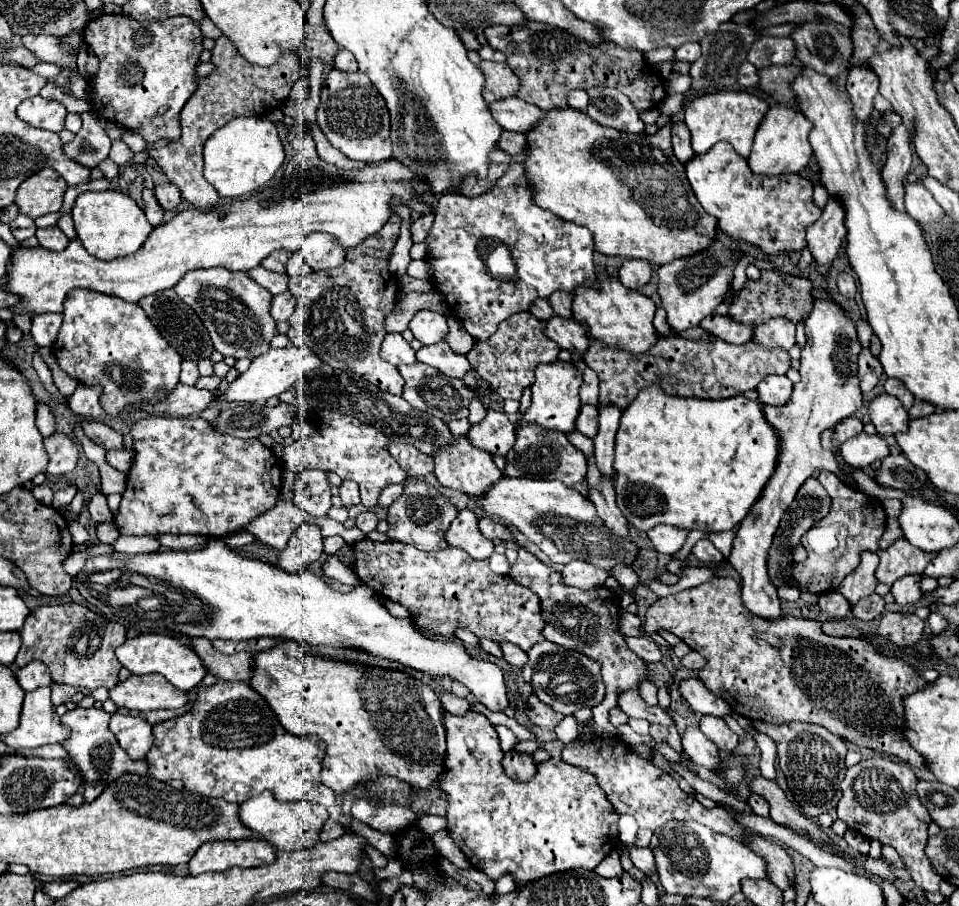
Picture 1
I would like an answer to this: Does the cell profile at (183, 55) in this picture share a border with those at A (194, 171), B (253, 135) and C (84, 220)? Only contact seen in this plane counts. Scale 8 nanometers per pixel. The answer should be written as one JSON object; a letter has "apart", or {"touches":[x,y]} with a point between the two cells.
{"A":{"touches":[180,112]},"B":"apart","C":"apart"}

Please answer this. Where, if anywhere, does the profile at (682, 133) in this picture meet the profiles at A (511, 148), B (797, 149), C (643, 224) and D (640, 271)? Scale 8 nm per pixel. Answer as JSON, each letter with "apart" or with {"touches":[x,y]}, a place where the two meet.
{"A":"apart","B":"apart","C":{"touches":[672,148]},"D":"apart"}

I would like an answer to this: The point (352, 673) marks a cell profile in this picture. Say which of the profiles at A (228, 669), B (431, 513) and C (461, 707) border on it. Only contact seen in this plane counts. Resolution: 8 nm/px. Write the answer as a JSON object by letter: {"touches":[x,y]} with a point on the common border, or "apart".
{"A":{"touches":[253,669]},"B":"apart","C":{"touches":[441,703]}}

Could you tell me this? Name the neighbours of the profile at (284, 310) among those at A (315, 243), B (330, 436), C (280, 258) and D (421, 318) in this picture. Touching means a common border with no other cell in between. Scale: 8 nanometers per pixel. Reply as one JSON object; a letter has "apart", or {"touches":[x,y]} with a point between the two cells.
{"A":"apart","B":"apart","C":"apart","D":"apart"}

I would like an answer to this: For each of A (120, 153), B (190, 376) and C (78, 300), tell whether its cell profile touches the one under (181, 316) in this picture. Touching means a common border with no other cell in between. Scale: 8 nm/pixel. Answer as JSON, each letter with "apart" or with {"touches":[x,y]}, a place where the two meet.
{"A":"apart","B":{"touches":[189,360]},"C":{"touches":[159,331]}}

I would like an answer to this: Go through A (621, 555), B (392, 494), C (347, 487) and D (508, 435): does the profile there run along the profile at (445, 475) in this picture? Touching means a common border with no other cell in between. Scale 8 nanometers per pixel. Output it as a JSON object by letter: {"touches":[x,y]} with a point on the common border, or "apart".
{"A":{"touches":[488,488]},"B":"apart","C":"apart","D":{"touches":[476,446]}}

